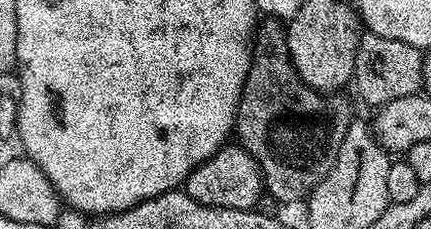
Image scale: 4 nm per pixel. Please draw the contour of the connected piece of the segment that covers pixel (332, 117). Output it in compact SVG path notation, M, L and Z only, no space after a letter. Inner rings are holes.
M264 19L253 37L251 65L233 132L236 137L239 135L241 147L257 162L266 195L280 205L306 201L325 174L329 174L337 150L341 150L352 113L331 112L323 100L326 99L297 74L289 54L286 27L278 19Z

